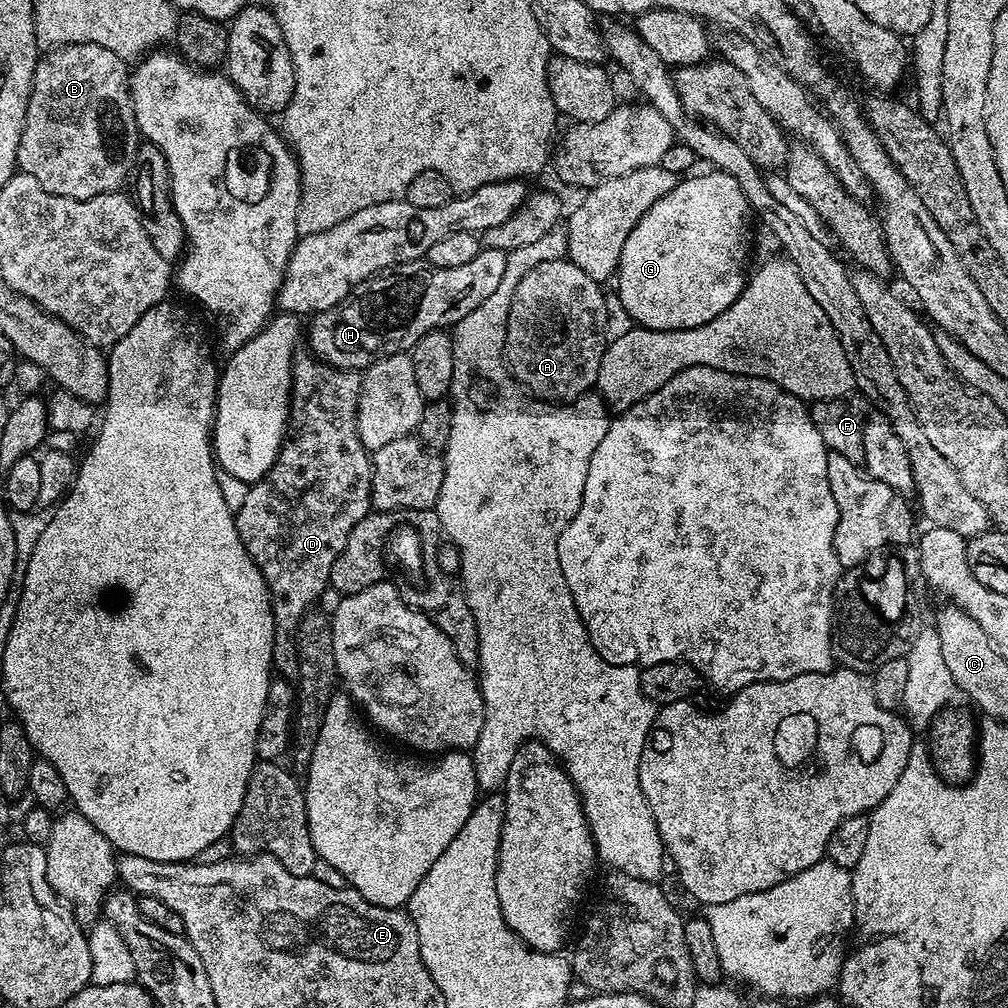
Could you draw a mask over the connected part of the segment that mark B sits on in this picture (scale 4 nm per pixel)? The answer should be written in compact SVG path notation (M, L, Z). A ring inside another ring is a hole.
M64 44L45 51L36 61L26 122L18 142L19 171L38 178L50 194L85 200L98 194L121 191L124 179L133 175L142 137L134 118L129 65L114 50L97 44Z

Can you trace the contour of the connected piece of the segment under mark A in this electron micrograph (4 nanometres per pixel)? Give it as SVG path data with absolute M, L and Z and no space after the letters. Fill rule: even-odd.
M567 258L554 262L542 262L542 266L534 266L534 270L530 270L530 274L526 274L526 278L522 278L522 282L518 282L518 290L514 290L514 298L511 299L510 314L507 318L507 333L504 336L505 363L512 373L513 379L537 399L553 403L571 403L580 396L587 395L595 387L602 354L608 345L605 334L606 318L608 317L605 302L606 292L605 289L600 288L603 288L601 281L590 278L590 274L586 274L586 270L578 270L578 266L574 266L574 262Z

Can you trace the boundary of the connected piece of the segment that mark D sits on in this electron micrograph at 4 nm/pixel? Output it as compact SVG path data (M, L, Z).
M297 351L292 358L292 395L288 405L288 431L284 437L284 445L280 448L274 466L270 466L270 470L264 477L249 487L246 502L242 502L242 506L234 513L238 534L242 538L242 546L246 546L250 558L258 566L258 570L268 587L268 597L272 600L274 634L276 635L276 644L272 647L272 667L284 678L295 678L300 674L298 670L298 646L296 645L296 632L300 628L300 620L315 605L312 603L324 591L326 593L329 591L328 579L330 578L330 570L334 570L334 558L338 558L338 554L342 554L342 550L346 546L346 538L350 538L350 530L354 530L354 526L358 526L358 522L362 522L362 518L368 515L372 508L372 457L368 449L364 447L356 425L360 382L361 377L355 371L325 364L324 361L312 355L311 351Z

